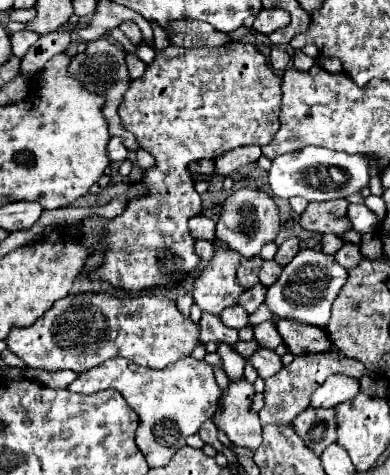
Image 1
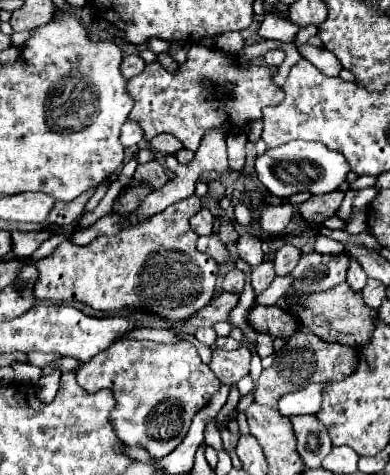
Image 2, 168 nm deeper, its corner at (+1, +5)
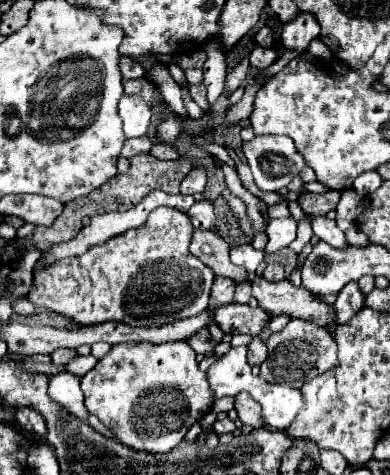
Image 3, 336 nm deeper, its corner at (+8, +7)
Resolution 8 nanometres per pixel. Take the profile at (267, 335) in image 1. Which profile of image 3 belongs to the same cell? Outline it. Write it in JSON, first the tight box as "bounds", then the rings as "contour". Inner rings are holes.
{"bounds":[248,337,266,365],"contour":[[[254,337],[248,345],[248,361],[250,365],[260,365],[266,359],[266,343],[260,337]]]}

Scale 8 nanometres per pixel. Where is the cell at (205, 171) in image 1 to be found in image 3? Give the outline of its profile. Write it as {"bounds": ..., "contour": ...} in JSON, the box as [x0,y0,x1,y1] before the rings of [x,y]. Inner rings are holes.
{"bounds":[150,143,180,159],"contour":[[[158,143],[150,149],[150,153],[156,157],[156,159],[176,159],[180,157],[178,151],[172,147],[172,145],[164,145],[164,143]]]}

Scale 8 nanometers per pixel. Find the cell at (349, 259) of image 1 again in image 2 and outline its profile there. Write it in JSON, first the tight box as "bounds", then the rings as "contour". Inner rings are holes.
{"bounds":[347,259,367,291],"contour":[[[351,259],[351,267],[347,271],[347,283],[353,291],[361,291],[365,287],[365,281],[367,281],[367,275],[363,271],[363,267],[359,267],[359,263],[355,263]]]}

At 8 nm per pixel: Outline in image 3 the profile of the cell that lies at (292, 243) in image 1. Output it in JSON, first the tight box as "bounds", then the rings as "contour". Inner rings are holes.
{"bounds":[262,263,286,281],"contour":[[[268,263],[266,265],[266,269],[264,269],[264,273],[262,273],[262,277],[266,279],[266,281],[280,281],[280,279],[284,279],[286,277],[286,273],[284,273],[284,265],[280,265],[280,263]]]}

